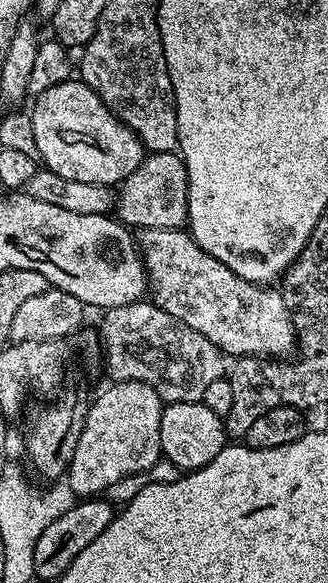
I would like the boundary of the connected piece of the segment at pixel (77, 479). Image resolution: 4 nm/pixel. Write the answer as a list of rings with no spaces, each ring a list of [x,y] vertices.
[[[114,382],[95,400],[89,403],[90,411],[85,411],[80,440],[70,461],[68,485],[75,499],[90,500],[101,490],[109,491],[120,480],[133,474],[144,474],[162,458],[160,448],[160,416],[163,400],[155,390],[143,382]]]

